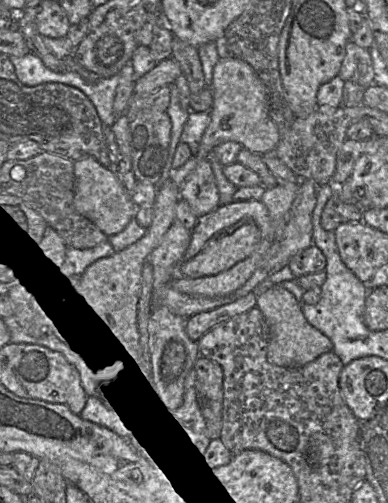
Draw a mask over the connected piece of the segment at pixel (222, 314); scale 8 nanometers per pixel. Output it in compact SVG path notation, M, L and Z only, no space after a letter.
M252 291L233 302L189 317L185 323L188 337L198 342L206 332L215 326L256 307L256 298L256 294Z

